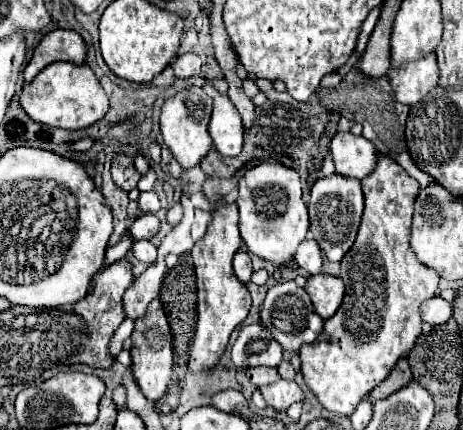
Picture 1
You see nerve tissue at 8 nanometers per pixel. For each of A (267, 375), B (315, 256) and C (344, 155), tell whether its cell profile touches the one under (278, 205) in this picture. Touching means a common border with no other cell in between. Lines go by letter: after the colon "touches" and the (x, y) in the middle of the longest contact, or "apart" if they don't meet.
A: apart
B: touches (297, 246)
C: apart

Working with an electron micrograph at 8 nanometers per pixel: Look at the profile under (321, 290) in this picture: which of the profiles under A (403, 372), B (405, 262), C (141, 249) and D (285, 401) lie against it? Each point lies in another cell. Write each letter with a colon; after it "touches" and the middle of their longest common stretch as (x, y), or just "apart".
A: apart
B: touches (341, 301)
C: apart
D: apart

